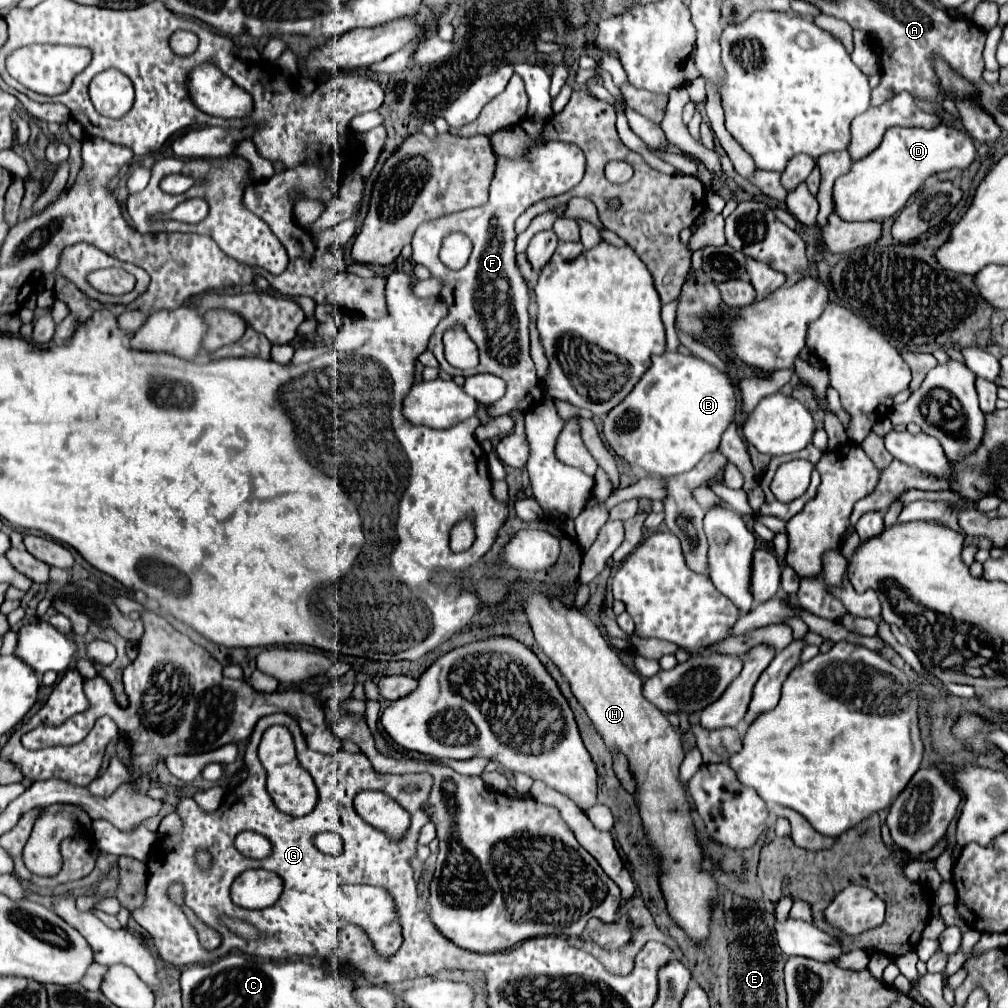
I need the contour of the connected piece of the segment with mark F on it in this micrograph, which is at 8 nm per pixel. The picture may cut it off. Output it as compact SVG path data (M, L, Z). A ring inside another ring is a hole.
M562 142L530 146L524 156L498 158L496 172L490 184L490 198L486 206L462 210L462 212L426 222L416 230L412 238L412 250L414 250L412 260L426 266L432 278L444 282L440 298L448 306L448 314L436 326L427 348L432 350L438 360L440 370L448 372L450 376L456 376L460 374L460 370L452 368L444 359L442 334L446 328L450 328L456 322L468 328L470 338L474 340L480 352L480 364L470 372L472 374L488 372L488 374L500 376L506 382L504 398L500 398L498 402L486 408L490 418L508 414L512 410L528 412L542 398L542 384L540 384L540 378L536 376L536 368L530 358L530 338L528 338L530 292L516 264L514 222L534 202L542 198L566 194L568 190L578 186L580 180L584 178L584 166L586 166L584 152L576 144L562 144ZM456 230L464 232L474 246L470 260L462 270L450 270L438 258L444 236Z

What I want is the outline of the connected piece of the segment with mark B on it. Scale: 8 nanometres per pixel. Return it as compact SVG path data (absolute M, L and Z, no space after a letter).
M666 350L664 354L654 354L652 356L652 366L644 372L644 378L640 378L640 382L634 386L634 390L624 398L624 402L620 402L616 408L610 410L610 414L606 416L604 420L604 436L608 440L608 444L612 446L612 450L622 456L634 470L646 470L648 474L654 474L654 476L660 476L660 478L666 478L666 476L674 476L674 474L682 474L682 472L688 472L692 470L706 452L712 452L718 448L720 444L720 436L724 434L724 430L728 428L728 424L734 420L734 414L736 414L736 408L738 408L738 400L736 400L736 388L730 380L730 376L726 372L720 372L718 368L714 368L712 364L704 362L702 358L696 358L694 354L680 354L680 352L670 352Z

